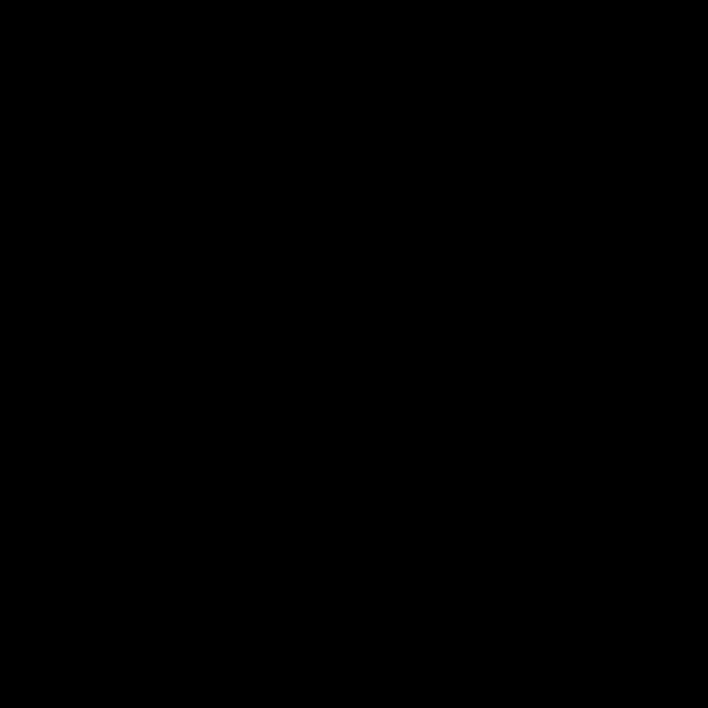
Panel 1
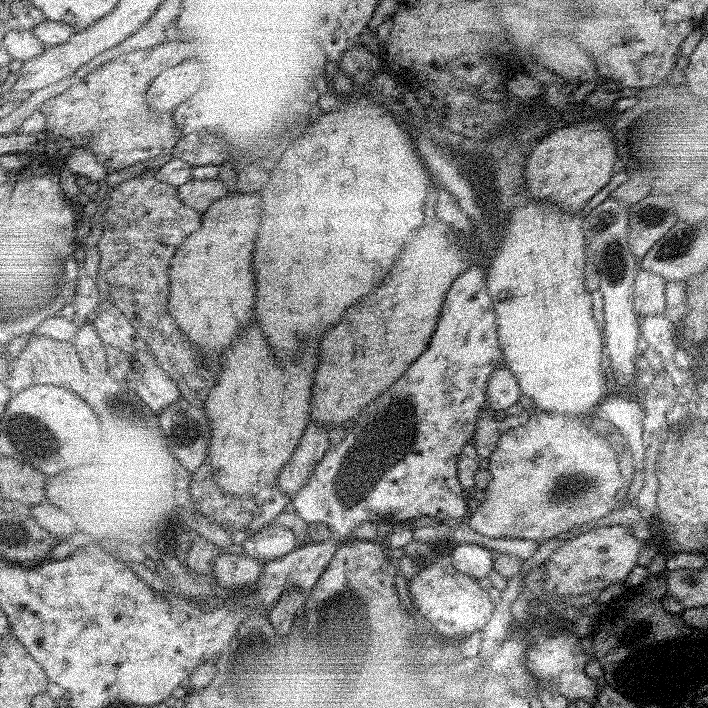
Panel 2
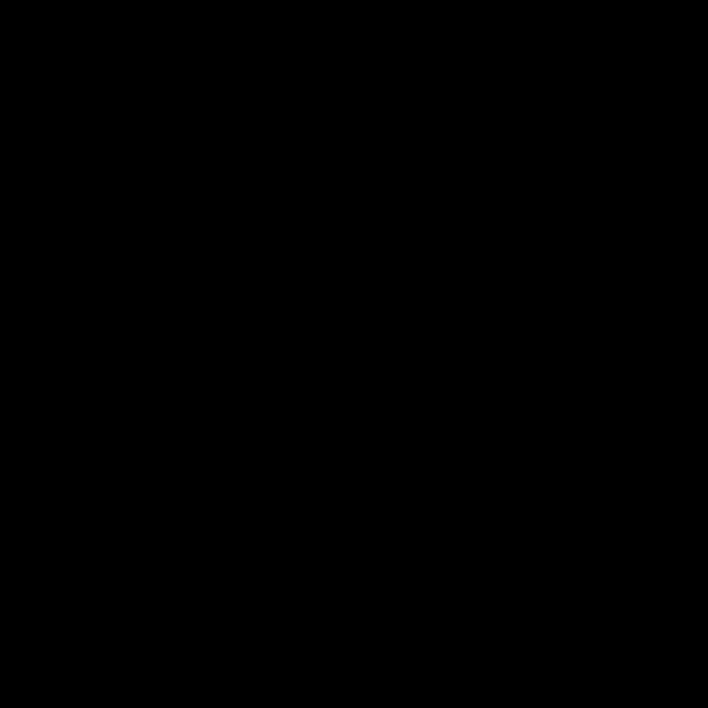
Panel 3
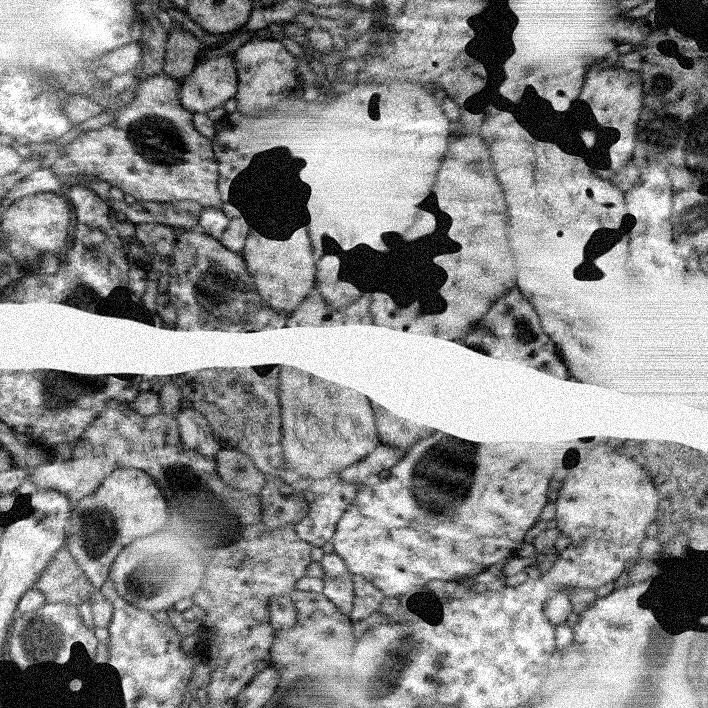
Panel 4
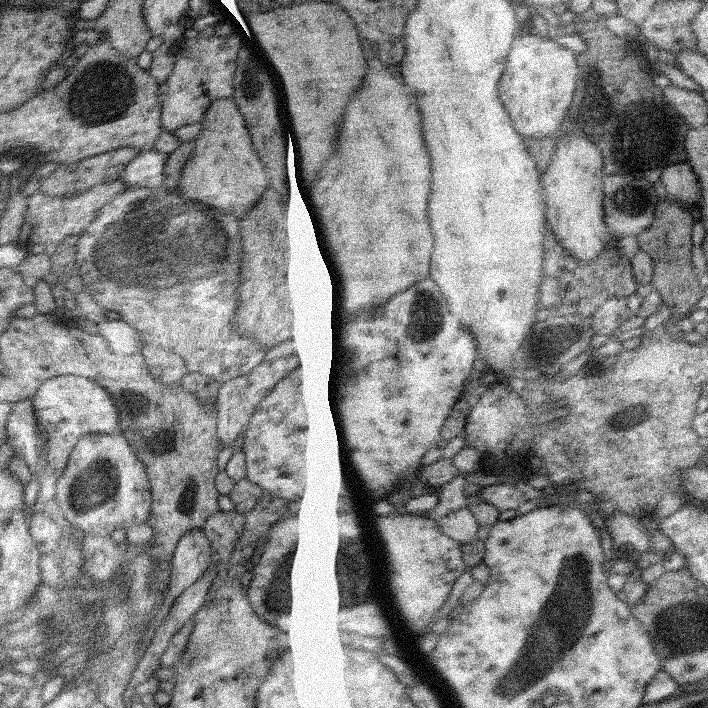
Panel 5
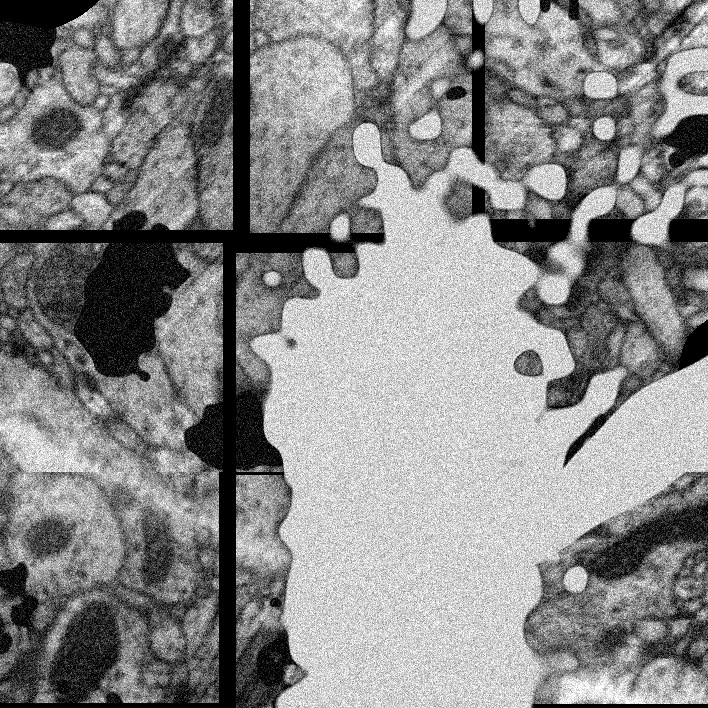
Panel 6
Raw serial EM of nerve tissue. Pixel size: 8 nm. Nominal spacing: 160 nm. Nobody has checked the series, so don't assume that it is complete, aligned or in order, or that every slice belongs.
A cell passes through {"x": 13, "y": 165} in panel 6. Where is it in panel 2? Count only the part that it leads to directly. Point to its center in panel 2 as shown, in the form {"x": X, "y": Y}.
{"x": 104, "y": 110}

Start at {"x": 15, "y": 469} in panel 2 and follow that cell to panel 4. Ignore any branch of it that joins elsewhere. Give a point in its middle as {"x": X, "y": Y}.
{"x": 63, "y": 580}

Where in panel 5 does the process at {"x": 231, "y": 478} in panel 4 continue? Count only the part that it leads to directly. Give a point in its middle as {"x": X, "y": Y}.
{"x": 167, "y": 368}

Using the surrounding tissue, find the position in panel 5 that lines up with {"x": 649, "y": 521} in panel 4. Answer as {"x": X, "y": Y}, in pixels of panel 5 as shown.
{"x": 557, "y": 449}

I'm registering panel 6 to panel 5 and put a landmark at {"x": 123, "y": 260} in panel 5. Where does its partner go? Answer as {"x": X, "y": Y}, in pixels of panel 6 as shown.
{"x": 54, "y": 294}

